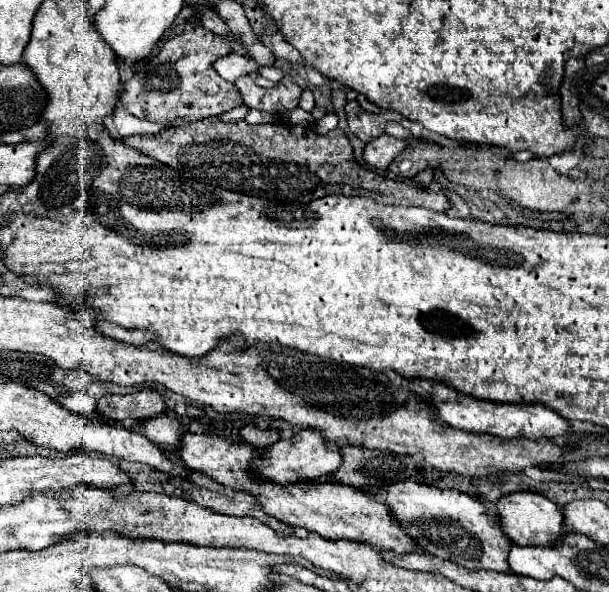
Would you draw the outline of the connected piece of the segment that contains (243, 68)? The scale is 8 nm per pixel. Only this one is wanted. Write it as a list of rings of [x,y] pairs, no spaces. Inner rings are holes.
[[[232,53],[232,55],[220,57],[214,63],[214,69],[220,73],[220,77],[224,77],[230,83],[234,83],[238,77],[258,71],[258,63],[248,55],[234,55]]]

